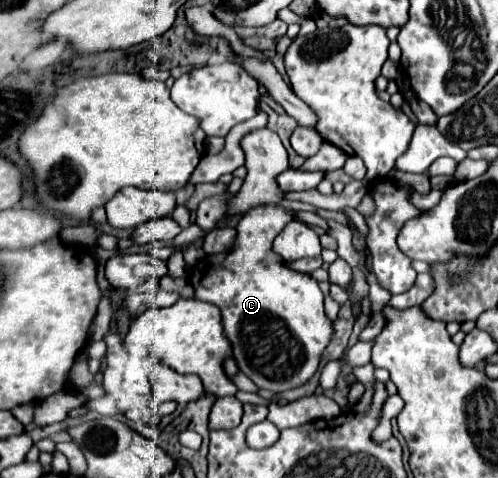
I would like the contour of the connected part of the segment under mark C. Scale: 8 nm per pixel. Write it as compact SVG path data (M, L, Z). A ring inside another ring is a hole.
M260 206L250 210L238 222L232 250L204 258L204 268L192 268L190 278L194 298L212 302L222 310L226 338L232 344L240 372L246 374L258 388L266 388L276 394L292 390L312 378L320 364L322 350L332 336L332 322L324 314L324 295L318 286L318 280L310 274L288 268L288 264L272 250L274 238L290 220L292 214L282 208Z

